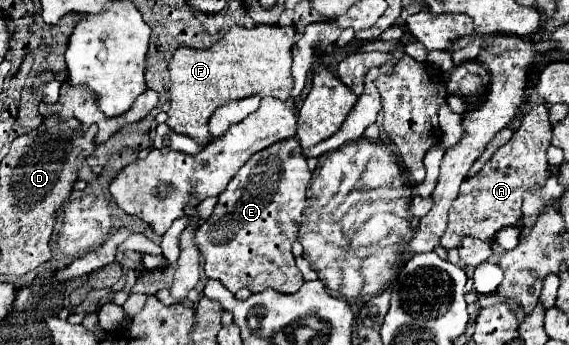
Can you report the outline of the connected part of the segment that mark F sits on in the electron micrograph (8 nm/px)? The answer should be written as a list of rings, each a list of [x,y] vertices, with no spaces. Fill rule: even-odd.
[[[234,25],[214,49],[178,47],[168,69],[172,77],[168,125],[174,133],[188,135],[200,145],[208,143],[208,119],[226,101],[238,101],[250,95],[270,95],[286,101],[290,97],[292,48],[296,42],[292,26],[254,25],[252,29]],[[236,31],[242,31],[240,35]]]

